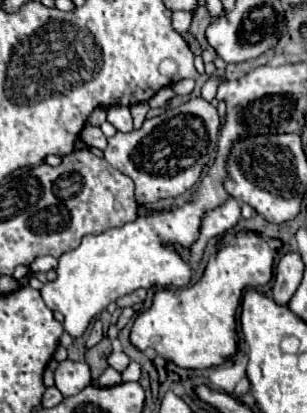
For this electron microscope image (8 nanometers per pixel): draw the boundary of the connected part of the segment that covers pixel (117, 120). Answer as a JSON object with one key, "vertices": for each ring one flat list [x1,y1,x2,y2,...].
{"vertices":[[113,106,107,112,107,122,111,122,119,132,131,132,133,130,133,118,129,108,123,106]]}

